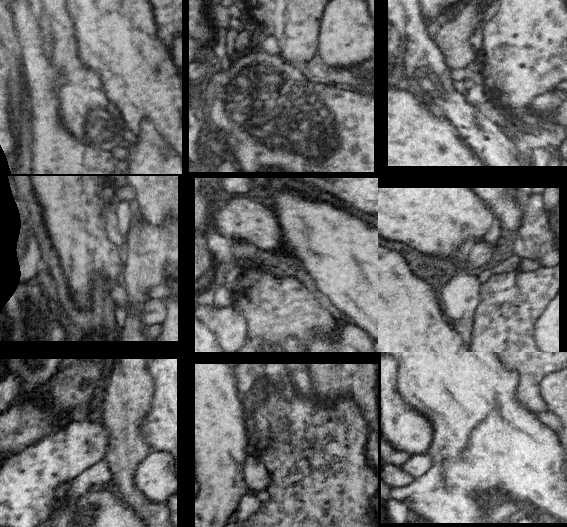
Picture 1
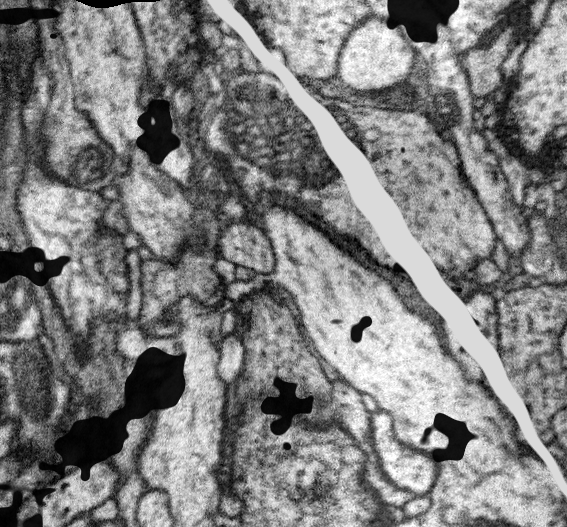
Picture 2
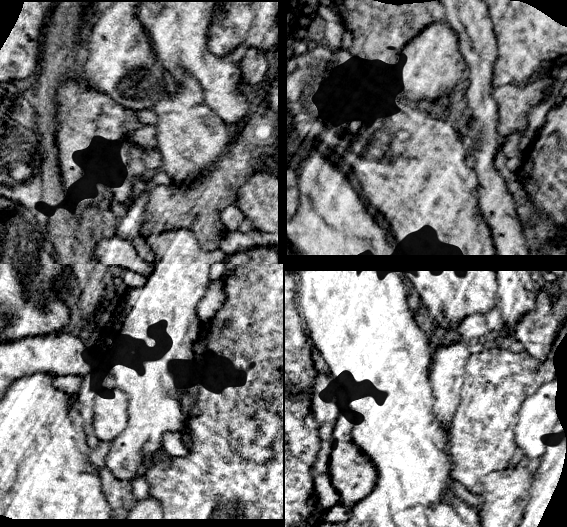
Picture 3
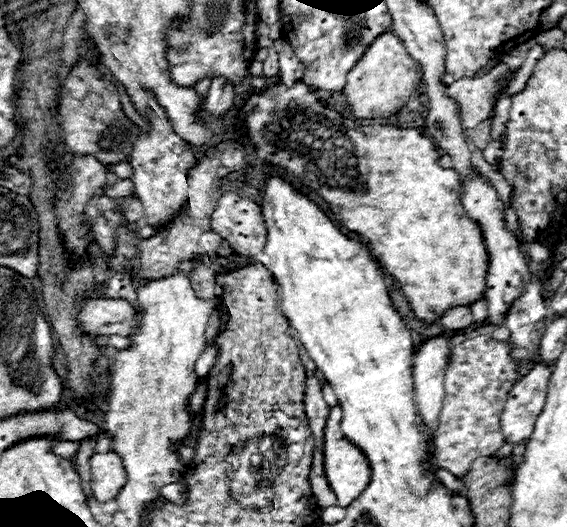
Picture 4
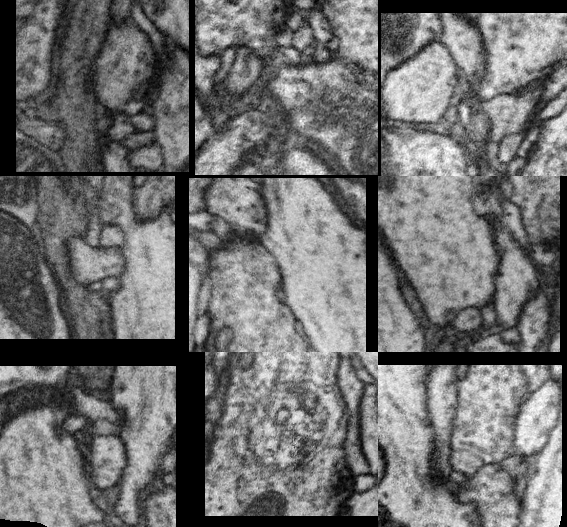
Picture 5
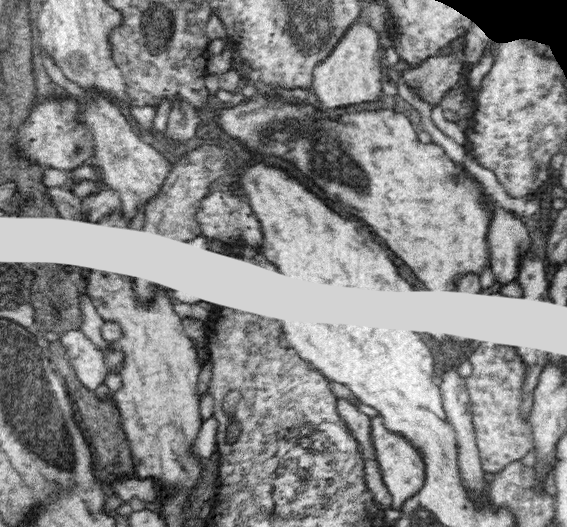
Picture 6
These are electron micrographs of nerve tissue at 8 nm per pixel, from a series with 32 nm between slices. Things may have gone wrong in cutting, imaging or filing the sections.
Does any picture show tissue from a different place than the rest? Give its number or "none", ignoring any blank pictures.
none

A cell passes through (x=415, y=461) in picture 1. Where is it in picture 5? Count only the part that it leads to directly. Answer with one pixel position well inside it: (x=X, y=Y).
(x=364, y=483)

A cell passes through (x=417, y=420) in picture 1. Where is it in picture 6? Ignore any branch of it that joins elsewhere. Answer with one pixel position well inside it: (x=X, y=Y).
(x=403, y=465)

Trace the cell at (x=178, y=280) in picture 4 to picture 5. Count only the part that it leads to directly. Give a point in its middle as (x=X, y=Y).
(x=151, y=313)

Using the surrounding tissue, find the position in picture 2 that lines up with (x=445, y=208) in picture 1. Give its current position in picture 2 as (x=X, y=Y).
(x=451, y=215)

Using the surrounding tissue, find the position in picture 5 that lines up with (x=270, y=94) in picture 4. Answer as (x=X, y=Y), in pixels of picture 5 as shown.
(x=301, y=63)

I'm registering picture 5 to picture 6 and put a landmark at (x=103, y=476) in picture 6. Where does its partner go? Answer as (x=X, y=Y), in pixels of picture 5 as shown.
(x=79, y=389)

